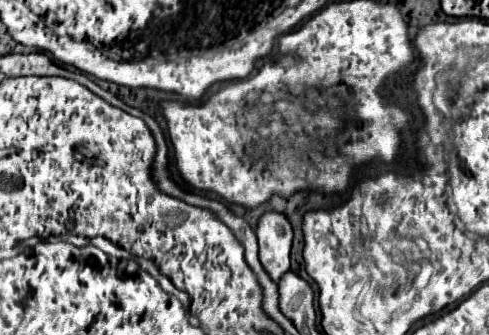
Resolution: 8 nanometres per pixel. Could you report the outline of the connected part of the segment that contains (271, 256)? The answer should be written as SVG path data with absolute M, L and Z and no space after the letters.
M278 211L264 213L256 225L256 237L260 245L260 261L278 283L282 273L290 269L290 247L294 233L288 215Z

